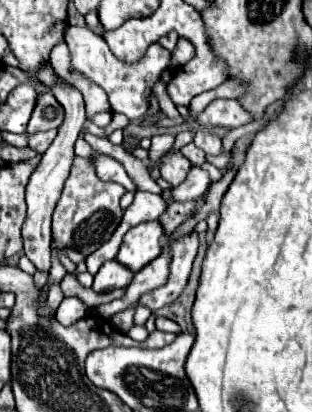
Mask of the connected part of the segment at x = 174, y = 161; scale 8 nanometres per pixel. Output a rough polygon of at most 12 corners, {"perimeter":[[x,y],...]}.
{"perimeter":[[168,152],[160,176],[178,186],[192,164],[180,152]]}

